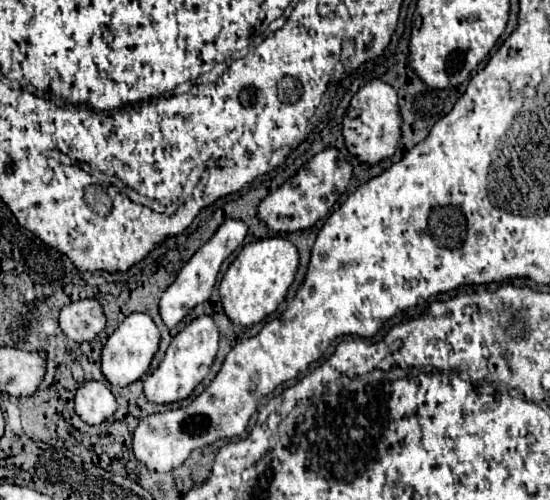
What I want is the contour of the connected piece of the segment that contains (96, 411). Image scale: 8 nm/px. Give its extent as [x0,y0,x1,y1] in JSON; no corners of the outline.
[74,380,116,424]

